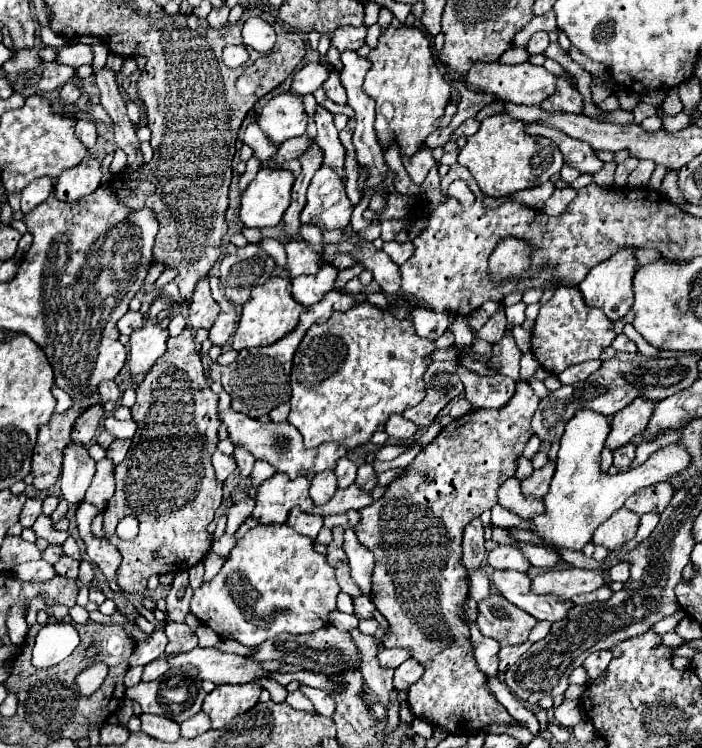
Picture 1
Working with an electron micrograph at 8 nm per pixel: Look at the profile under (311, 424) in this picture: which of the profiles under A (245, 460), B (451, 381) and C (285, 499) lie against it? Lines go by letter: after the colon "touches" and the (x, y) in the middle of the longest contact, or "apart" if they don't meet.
A: apart
B: touches (424, 390)
C: apart

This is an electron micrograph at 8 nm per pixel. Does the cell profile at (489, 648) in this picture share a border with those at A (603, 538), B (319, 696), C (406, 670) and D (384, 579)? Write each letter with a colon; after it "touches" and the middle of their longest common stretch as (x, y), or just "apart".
A: apart
B: apart
C: apart
D: touches (474, 654)

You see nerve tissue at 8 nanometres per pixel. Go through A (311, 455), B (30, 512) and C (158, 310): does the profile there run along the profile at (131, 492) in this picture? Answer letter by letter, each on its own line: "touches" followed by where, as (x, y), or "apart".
A: touches (218, 410)
B: apart
C: touches (158, 358)

